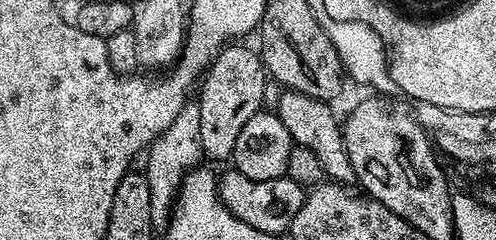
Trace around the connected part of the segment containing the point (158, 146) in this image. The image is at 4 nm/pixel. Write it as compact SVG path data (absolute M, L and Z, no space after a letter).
M189 102L177 114L172 125L153 141L145 154L147 162L145 166L143 165L143 173L148 180L151 216L155 224L163 224L168 221L176 203L177 192L181 187L181 179L200 163L198 160L201 160L202 156L201 141L199 140L199 110L195 102Z

